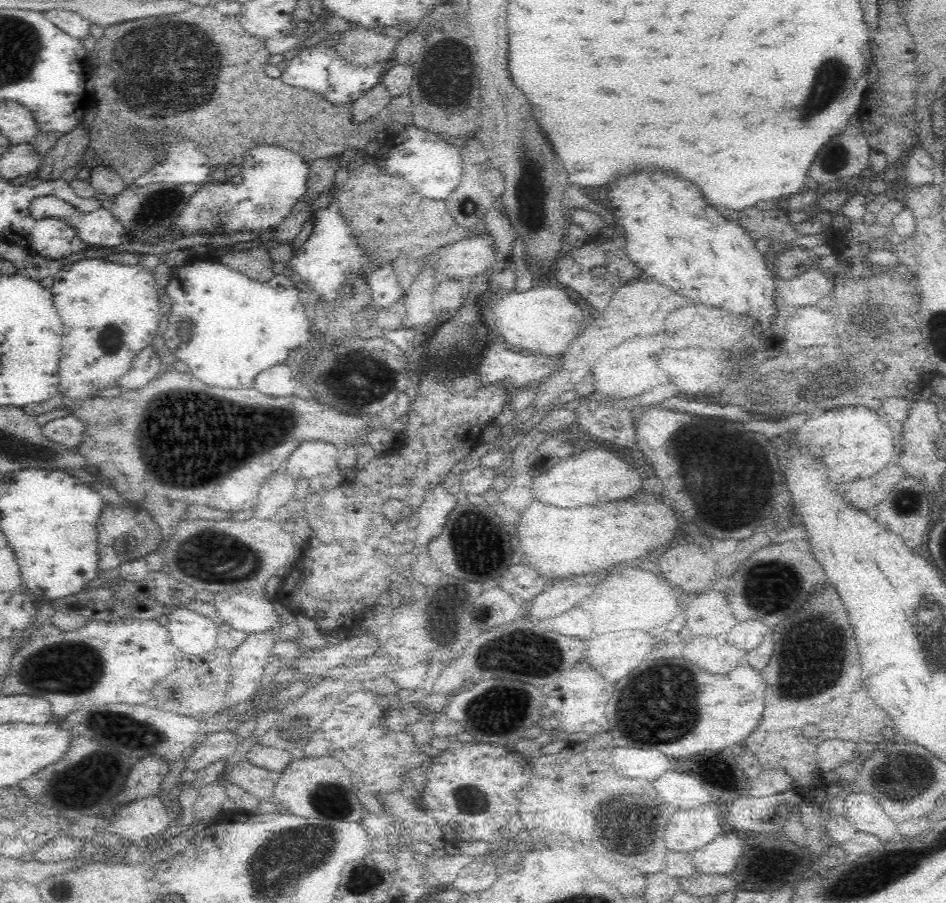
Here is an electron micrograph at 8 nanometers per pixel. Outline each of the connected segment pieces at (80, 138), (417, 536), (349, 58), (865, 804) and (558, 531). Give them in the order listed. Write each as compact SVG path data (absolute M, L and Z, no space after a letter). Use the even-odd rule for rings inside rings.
M82 122L78 123L58 139L54 148L42 155L36 179L44 181L65 177L66 171L84 158L90 141L89 131L82 127Z
M443 482L428 490L420 504L420 510L417 510L420 518L417 518L417 527L414 529L414 542L418 546L426 546L440 536L448 522L448 515L459 503L454 494L446 491Z
M362 26L343 32L338 40L338 55L352 65L367 67L386 61L395 52L398 40Z
M850 794L846 798L848 820L866 834L874 834L880 840L896 838L894 822L884 814L880 804L870 794Z
M638 492L632 498L626 500L614 500L604 502L598 506L580 506L580 508L556 508L556 506L544 506L538 500L534 500L528 510L524 512L524 518L518 526L519 552L524 552L530 566L534 566L538 572L546 574L547 578L556 580L558 576L578 576L586 574L590 570L608 568L612 564L620 564L626 560L640 558L648 554L650 550L656 550L660 546L666 546L678 530L678 518L674 515L672 508L666 502L658 502L658 498L646 492Z

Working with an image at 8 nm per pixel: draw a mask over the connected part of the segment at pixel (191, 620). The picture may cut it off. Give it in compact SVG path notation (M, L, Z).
M184 607L174 609L164 621L174 646L183 654L198 656L218 648L218 628L208 617Z

